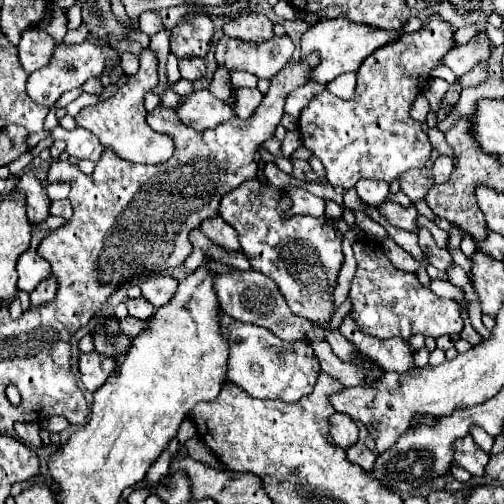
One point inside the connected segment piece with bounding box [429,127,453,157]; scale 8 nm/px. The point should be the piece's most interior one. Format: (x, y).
(438, 142)

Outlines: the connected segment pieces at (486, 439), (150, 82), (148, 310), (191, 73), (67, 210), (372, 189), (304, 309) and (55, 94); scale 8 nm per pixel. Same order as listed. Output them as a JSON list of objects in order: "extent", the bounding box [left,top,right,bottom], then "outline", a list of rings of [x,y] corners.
[{"extent":[473,431,493,453],"outline":[[[473,431],[473,441],[485,451],[485,453],[491,453],[491,447],[493,447],[493,439],[487,435],[487,433],[481,433],[481,431]]]},{"extent":[75,53,173,165],"outline":[[[141,53],[141,65],[139,71],[129,79],[129,83],[119,85],[115,97],[111,97],[109,101],[91,105],[91,107],[83,107],[79,111],[79,115],[75,117],[77,125],[91,131],[103,147],[115,151],[121,159],[131,161],[131,163],[147,163],[147,165],[157,165],[165,159],[169,159],[173,155],[173,139],[169,135],[157,133],[153,131],[147,121],[145,121],[145,95],[159,83],[157,77],[157,57],[153,53]]]},{"extent":[125,297,155,321],"outline":[[[139,297],[139,299],[127,299],[125,305],[127,305],[131,317],[137,317],[137,319],[145,321],[145,319],[151,319],[155,315],[155,307],[149,305],[149,301],[145,301],[143,297]]]},{"extent":[179,57,207,81],"outline":[[[199,57],[181,59],[181,61],[179,61],[179,71],[181,71],[181,77],[183,77],[183,79],[189,79],[189,81],[201,81],[201,79],[207,75],[205,61],[199,59]]]},{"extent":[51,199,71,219],"outline":[[[67,199],[63,201],[53,201],[51,203],[51,215],[59,215],[63,219],[69,219],[71,217],[71,203]]]},{"extent":[355,179,389,207],"outline":[[[361,179],[355,185],[355,191],[361,197],[361,201],[377,207],[377,205],[381,205],[387,199],[387,195],[389,195],[389,183],[379,181],[379,179]]]},{"extent":[219,179,357,361],"outline":[[[253,179],[245,181],[245,185],[239,185],[221,199],[219,215],[225,217],[225,221],[237,231],[243,253],[247,255],[251,267],[277,283],[289,309],[295,315],[321,325],[325,329],[325,341],[331,345],[337,357],[343,361],[355,361],[357,349],[353,349],[353,345],[349,345],[339,331],[329,327],[333,313],[333,291],[337,287],[339,269],[345,261],[341,251],[343,233],[337,229],[335,221],[325,215],[293,215],[289,221],[283,221],[283,211],[289,207],[291,199],[287,191]]]},{"extent":[27,41,105,107],"outline":[[[83,41],[81,45],[57,45],[55,49],[55,55],[53,55],[53,61],[49,67],[37,71],[37,73],[31,73],[29,75],[29,81],[27,81],[27,93],[33,101],[37,101],[39,105],[45,105],[45,107],[53,107],[55,101],[69,89],[75,89],[75,87],[81,87],[87,79],[91,77],[99,77],[101,71],[105,67],[105,57],[103,57],[103,49],[101,45],[95,45],[95,43],[89,43],[89,41]]]}]

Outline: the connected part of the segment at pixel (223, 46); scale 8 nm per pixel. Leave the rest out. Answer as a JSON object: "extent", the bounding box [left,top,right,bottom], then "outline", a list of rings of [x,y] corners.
{"extent":[215,35,294,79],"outline":[[[287,35],[261,43],[245,43],[233,37],[223,37],[215,49],[215,59],[219,65],[229,65],[229,69],[271,79],[289,63],[294,50],[293,41]]]}

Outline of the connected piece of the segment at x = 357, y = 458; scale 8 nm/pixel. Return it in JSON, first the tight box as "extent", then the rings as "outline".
{"extent":[345,441,375,471],"outline":[[[361,441],[353,443],[351,447],[347,447],[345,453],[347,453],[347,459],[349,459],[351,463],[359,465],[361,469],[365,469],[365,471],[371,471],[371,469],[373,469],[375,455],[373,455],[373,451],[369,451]]]}

